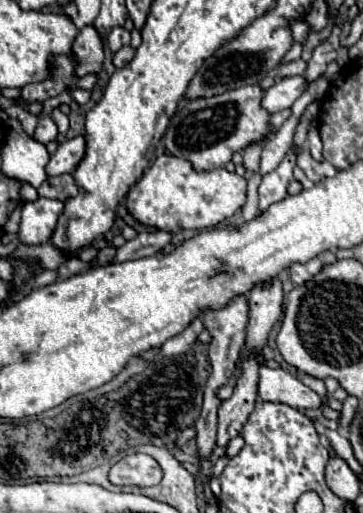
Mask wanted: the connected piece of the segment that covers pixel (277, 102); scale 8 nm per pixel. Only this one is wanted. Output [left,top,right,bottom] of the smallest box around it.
[262,77,308,113]

